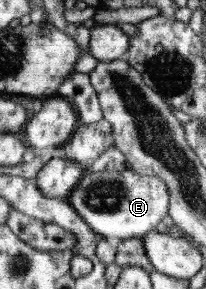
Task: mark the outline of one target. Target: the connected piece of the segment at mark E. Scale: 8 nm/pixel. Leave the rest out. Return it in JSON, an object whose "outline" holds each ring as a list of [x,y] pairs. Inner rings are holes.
{"outline":[[[129,168],[121,172],[92,172],[87,169],[67,201],[88,223],[92,232],[115,242],[142,238],[146,233],[154,231],[162,218],[168,216],[170,196],[166,184],[156,176],[141,176]]]}

